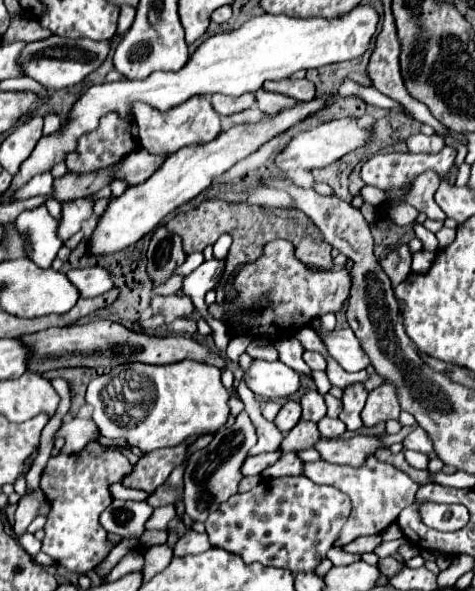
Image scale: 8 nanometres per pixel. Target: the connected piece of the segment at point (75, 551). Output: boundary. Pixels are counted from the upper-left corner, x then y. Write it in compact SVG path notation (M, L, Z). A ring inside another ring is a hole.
M85 451L71 455L59 453L57 457L51 457L47 467L43 469L39 483L51 505L49 523L43 539L43 553L51 555L67 571L79 575L95 569L95 565L99 565L111 551L111 545L107 543L107 533L105 529L101 529L99 515L113 501L109 485L121 483L127 473L131 473L131 463L119 451L107 451L99 457L91 457Z

